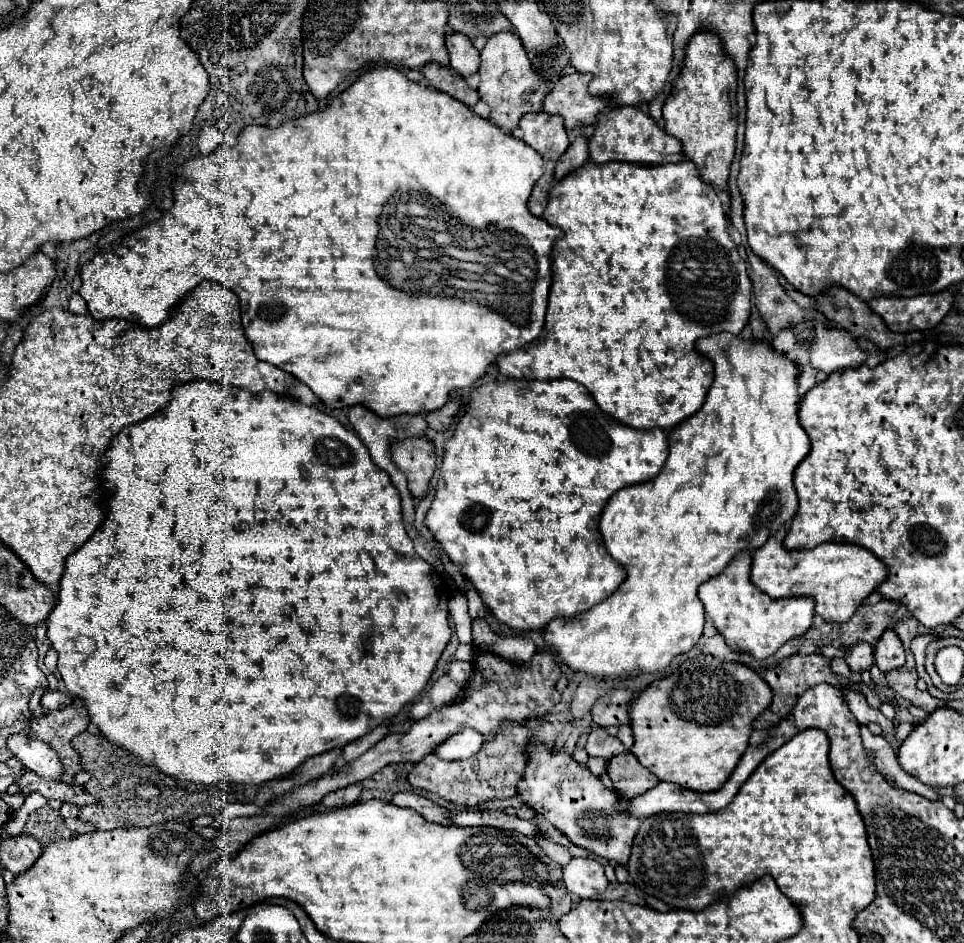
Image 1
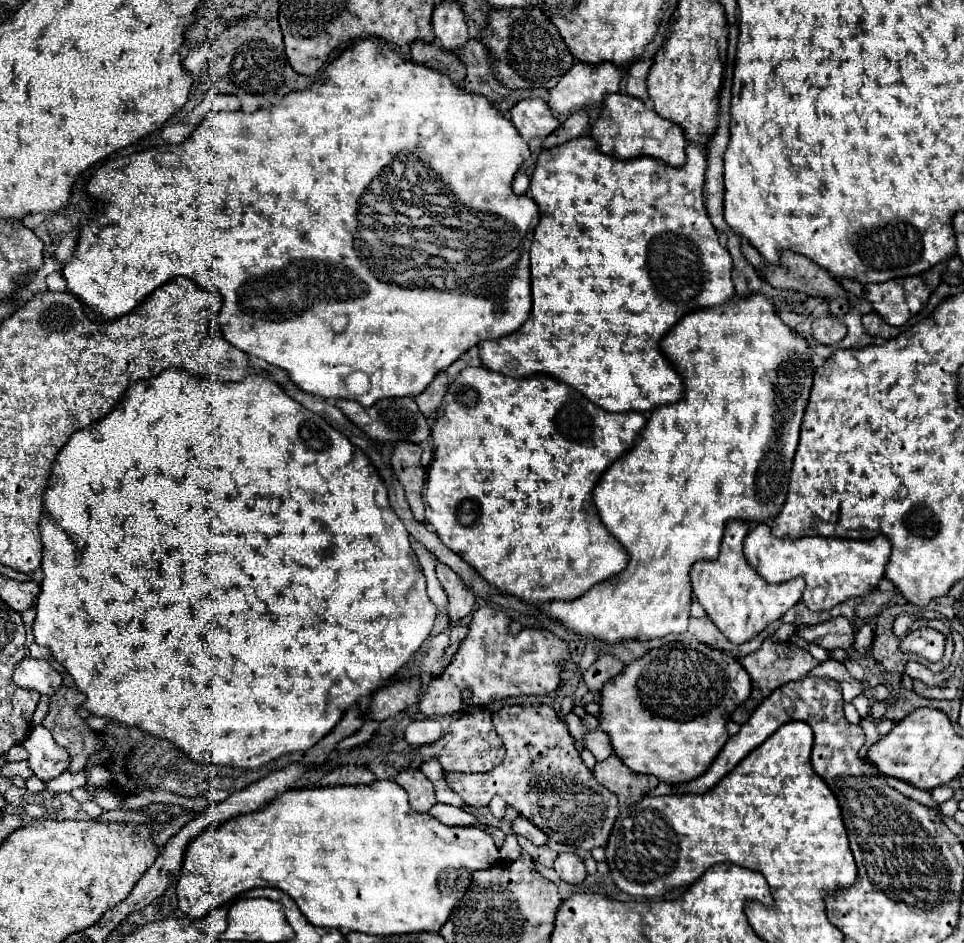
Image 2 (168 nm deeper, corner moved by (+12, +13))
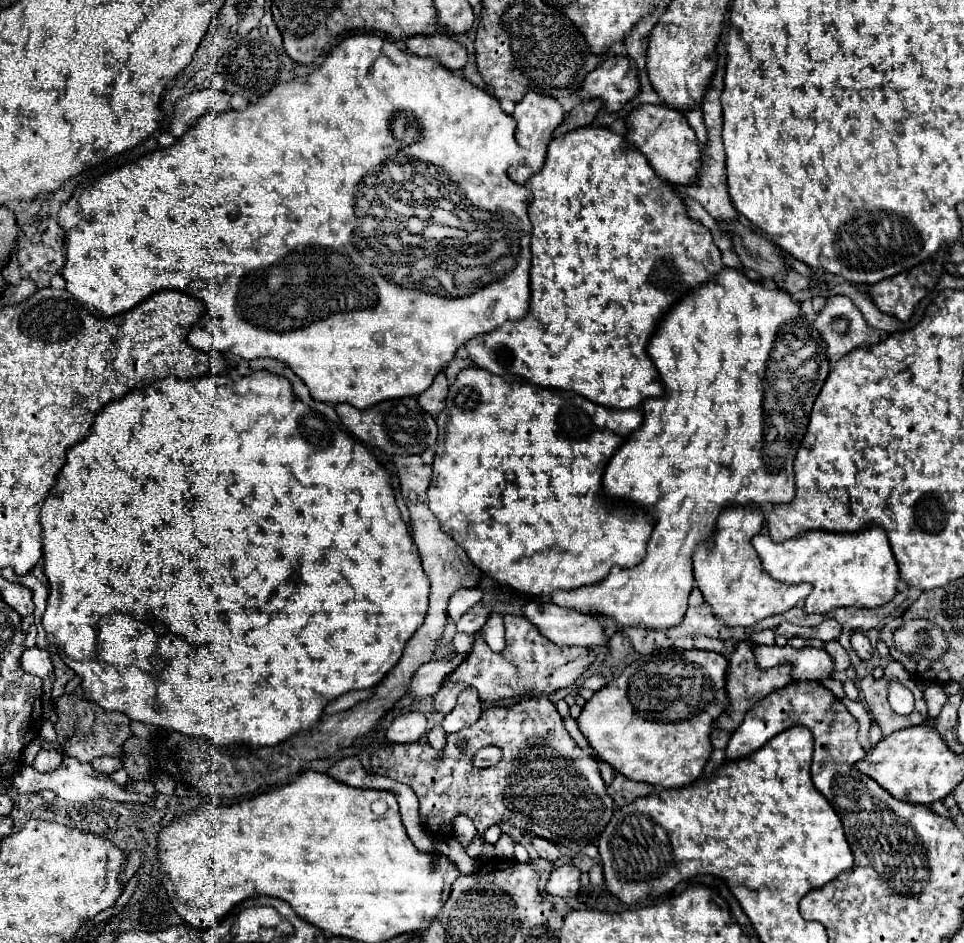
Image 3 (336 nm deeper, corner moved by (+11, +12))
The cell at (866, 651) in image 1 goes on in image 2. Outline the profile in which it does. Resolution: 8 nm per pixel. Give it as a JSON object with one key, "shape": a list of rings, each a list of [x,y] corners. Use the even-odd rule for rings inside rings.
{"shape":[[[834,618],[816,626],[796,628],[796,634],[802,636],[810,644],[818,644],[822,648],[844,648],[848,650],[854,642],[854,630],[846,618]]]}

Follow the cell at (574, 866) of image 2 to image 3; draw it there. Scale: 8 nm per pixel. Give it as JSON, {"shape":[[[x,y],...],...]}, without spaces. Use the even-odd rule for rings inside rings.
{"shape":[[[561,865],[551,871],[549,883],[547,883],[547,893],[559,895],[559,897],[573,897],[581,889],[581,871],[575,865]]]}

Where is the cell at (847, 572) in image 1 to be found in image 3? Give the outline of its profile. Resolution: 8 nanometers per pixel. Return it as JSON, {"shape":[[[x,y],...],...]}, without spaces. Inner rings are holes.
{"shape":[[[873,525],[861,533],[827,533],[827,531],[809,531],[799,535],[797,539],[789,539],[783,543],[773,543],[769,535],[755,535],[753,547],[763,563],[763,569],[777,581],[785,583],[801,583],[807,581],[813,585],[811,595],[807,597],[807,613],[829,613],[837,607],[879,607],[889,603],[897,593],[899,571],[897,563],[887,539],[887,533]]]}

